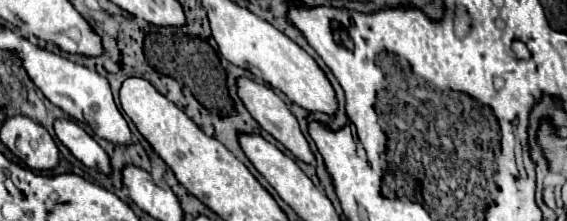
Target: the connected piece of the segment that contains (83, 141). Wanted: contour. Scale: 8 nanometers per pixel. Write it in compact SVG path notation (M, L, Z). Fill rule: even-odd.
M56 120L54 122L54 130L58 140L88 168L98 170L100 174L110 176L112 174L112 166L110 166L110 158L104 152L104 148L90 136L86 134L76 122L72 120Z

